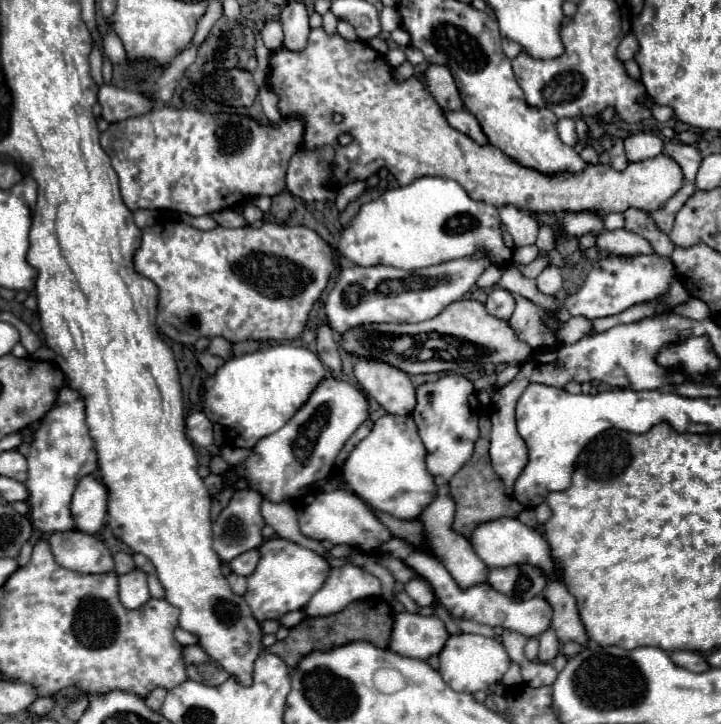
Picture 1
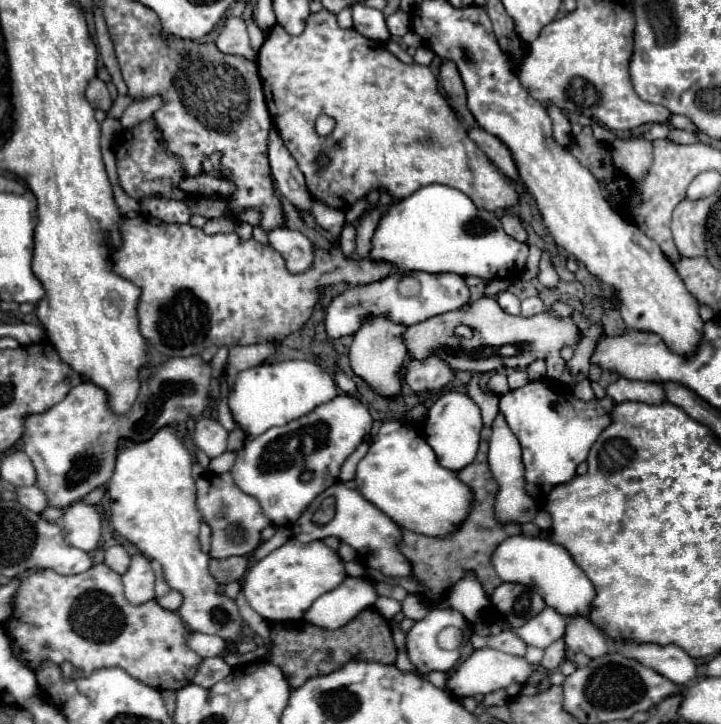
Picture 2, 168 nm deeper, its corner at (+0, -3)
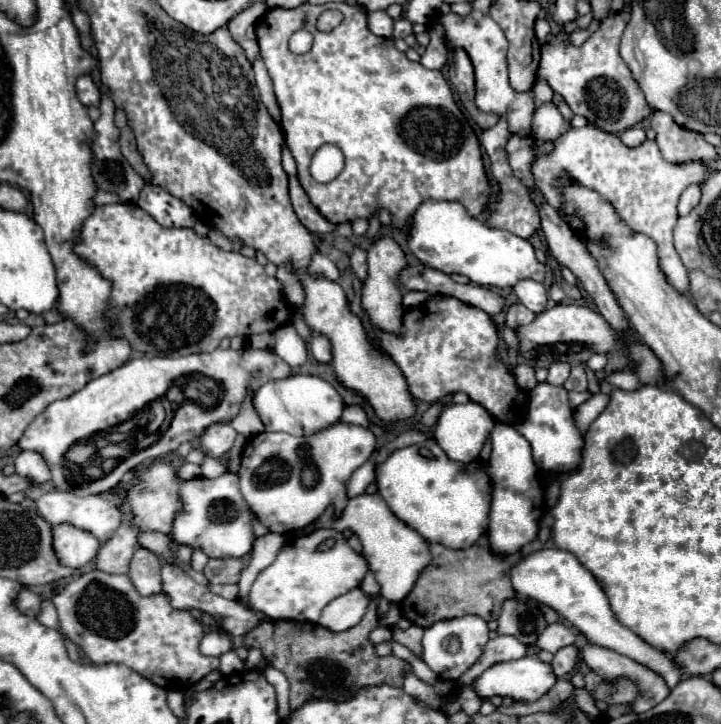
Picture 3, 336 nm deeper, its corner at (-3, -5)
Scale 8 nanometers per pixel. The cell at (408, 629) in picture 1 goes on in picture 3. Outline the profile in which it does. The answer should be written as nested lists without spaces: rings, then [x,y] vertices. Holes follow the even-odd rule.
[[[466,615],[466,617],[460,617],[460,619],[448,619],[448,621],[440,621],[432,627],[428,627],[424,631],[424,639],[422,639],[422,645],[424,645],[424,651],[422,651],[422,659],[424,663],[444,681],[456,681],[460,679],[482,655],[484,651],[484,645],[488,643],[488,625],[482,617],[476,617],[476,615]],[[448,635],[456,635],[458,641],[462,641],[462,647],[456,651],[456,653],[448,653],[442,643]]]

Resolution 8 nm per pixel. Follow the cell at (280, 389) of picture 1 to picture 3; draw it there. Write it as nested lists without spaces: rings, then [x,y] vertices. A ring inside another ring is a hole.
[[[292,375],[288,379],[280,381],[268,381],[254,393],[254,409],[258,411],[266,431],[284,431],[290,435],[314,435],[314,431],[324,431],[330,427],[330,423],[338,423],[342,417],[344,401],[338,395],[338,391],[324,379],[316,375]]]

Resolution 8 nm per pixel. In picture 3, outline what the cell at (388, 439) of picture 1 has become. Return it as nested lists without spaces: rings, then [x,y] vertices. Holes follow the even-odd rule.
[[[428,439],[422,445],[412,445],[394,451],[382,465],[376,467],[378,475],[378,493],[384,497],[388,507],[394,511],[398,519],[408,523],[412,529],[416,529],[426,541],[430,543],[442,543],[444,547],[458,549],[458,547],[470,547],[470,543],[478,541],[478,535],[482,531],[488,531],[488,513],[490,513],[490,501],[492,501],[492,483],[486,471],[482,471],[482,463],[474,461],[470,465],[452,461],[446,457],[446,453],[438,447],[434,439]],[[420,447],[428,449],[434,459],[422,457]]]

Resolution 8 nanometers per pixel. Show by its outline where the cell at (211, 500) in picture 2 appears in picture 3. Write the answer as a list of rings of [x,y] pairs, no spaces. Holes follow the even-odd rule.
[[[224,473],[216,479],[196,477],[184,481],[178,489],[178,499],[182,509],[174,517],[172,539],[180,545],[188,545],[192,549],[200,549],[206,557],[244,557],[252,551],[254,533],[252,533],[252,511],[248,503],[242,499],[238,489],[238,475]]]

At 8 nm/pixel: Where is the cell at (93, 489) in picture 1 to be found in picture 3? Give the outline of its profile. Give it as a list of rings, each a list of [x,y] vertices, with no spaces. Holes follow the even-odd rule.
[[[56,525],[52,529],[52,543],[58,563],[74,569],[90,563],[100,549],[100,541],[94,535],[72,525]]]

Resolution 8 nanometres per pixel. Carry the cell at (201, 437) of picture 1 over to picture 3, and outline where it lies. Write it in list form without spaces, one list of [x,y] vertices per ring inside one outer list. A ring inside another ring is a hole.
[[[214,423],[210,425],[204,435],[200,437],[202,445],[214,455],[214,457],[222,457],[224,453],[230,451],[234,439],[236,439],[236,431],[228,425],[228,423]]]

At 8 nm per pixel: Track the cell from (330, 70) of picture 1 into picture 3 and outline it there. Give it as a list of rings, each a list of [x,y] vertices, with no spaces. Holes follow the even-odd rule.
[[[308,1],[302,5],[302,7],[294,7],[294,9],[282,9],[282,7],[276,7],[276,9],[270,9],[266,11],[258,21],[256,21],[256,39],[258,39],[258,45],[260,45],[260,51],[262,51],[262,59],[266,63],[266,69],[274,81],[274,93],[276,93],[276,99],[278,99],[278,105],[282,109],[282,129],[284,129],[284,135],[288,133],[288,147],[298,163],[298,179],[306,191],[306,195],[310,197],[312,205],[328,219],[332,221],[334,225],[338,223],[352,223],[356,219],[368,219],[374,211],[378,209],[386,209],[390,211],[392,215],[392,227],[394,229],[402,229],[406,225],[406,221],[414,215],[414,211],[418,209],[418,205],[426,199],[438,199],[438,201],[458,201],[466,207],[468,215],[472,217],[478,217],[484,207],[486,207],[486,201],[488,201],[488,195],[490,195],[490,185],[488,185],[488,179],[486,179],[486,173],[484,173],[484,163],[482,163],[482,153],[480,153],[480,143],[472,131],[472,127],[468,125],[466,117],[462,115],[462,111],[458,109],[454,97],[452,97],[452,91],[446,83],[446,79],[442,77],[440,71],[430,71],[426,67],[422,67],[420,63],[414,63],[410,61],[402,51],[398,51],[394,47],[394,39],[382,39],[378,35],[374,35],[370,29],[368,29],[368,23],[366,23],[366,9],[362,5],[348,5],[348,3],[324,3],[324,5],[310,5]],[[326,9],[338,9],[342,11],[344,19],[338,27],[334,27],[332,31],[328,33],[322,33],[316,29],[316,21],[318,21],[318,15]],[[298,29],[308,29],[312,35],[314,35],[314,45],[308,53],[304,55],[294,55],[290,49],[288,49],[288,39],[294,31]],[[326,143],[332,143],[336,145],[342,153],[344,153],[344,159],[346,159],[346,165],[342,169],[342,173],[330,181],[330,183],[318,183],[312,179],[312,175],[308,173],[308,167],[310,167],[310,159],[312,155]]]

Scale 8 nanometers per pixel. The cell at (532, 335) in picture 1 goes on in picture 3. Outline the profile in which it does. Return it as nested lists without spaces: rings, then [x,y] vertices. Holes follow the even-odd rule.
[[[520,281],[516,283],[514,287],[516,295],[518,295],[518,301],[522,305],[526,305],[530,311],[534,313],[542,313],[546,309],[546,301],[548,301],[548,295],[546,295],[546,289],[542,283],[536,283],[536,281]]]

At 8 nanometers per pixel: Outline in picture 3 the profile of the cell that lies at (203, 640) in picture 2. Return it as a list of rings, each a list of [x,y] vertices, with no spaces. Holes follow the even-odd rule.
[[[208,631],[202,639],[202,653],[204,655],[212,655],[212,657],[220,657],[226,651],[232,651],[234,643],[232,637],[224,631]]]

